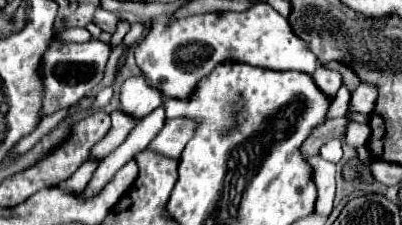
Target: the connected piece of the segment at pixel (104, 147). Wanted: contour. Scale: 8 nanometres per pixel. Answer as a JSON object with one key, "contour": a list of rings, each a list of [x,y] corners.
{"contour":[[[116,110],[112,112],[112,128],[110,132],[92,148],[92,158],[104,158],[112,150],[116,150],[128,136],[128,132],[136,126],[136,120],[132,116],[124,116],[124,112]]]}

